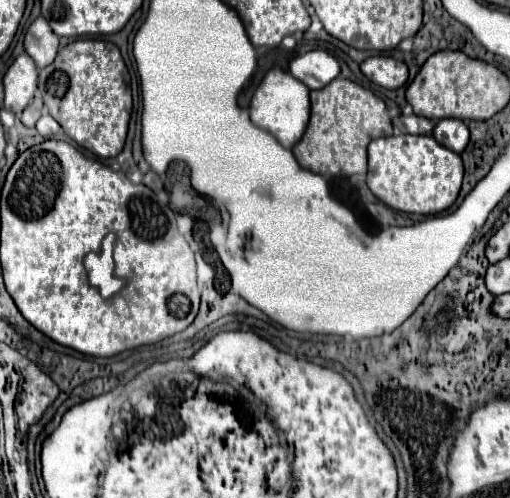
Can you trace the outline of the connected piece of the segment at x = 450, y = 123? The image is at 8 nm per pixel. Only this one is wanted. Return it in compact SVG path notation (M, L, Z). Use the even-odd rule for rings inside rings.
M442 119L434 127L434 139L456 153L462 153L470 141L470 131L460 119Z

